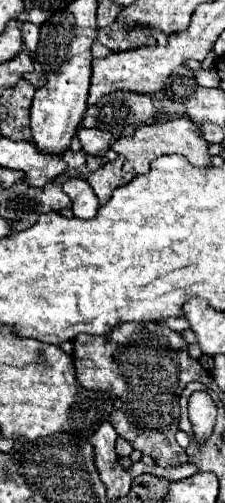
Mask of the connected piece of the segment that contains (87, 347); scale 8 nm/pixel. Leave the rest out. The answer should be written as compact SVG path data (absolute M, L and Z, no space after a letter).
M128 322L116 326L110 334L104 336L88 336L80 334L74 338L74 366L76 366L76 380L80 386L88 390L106 392L114 398L114 410L110 414L110 424L118 432L120 438L128 440L134 450L140 450L146 456L152 456L156 466L172 468L188 462L186 450L178 446L174 434L178 432L180 420L180 404L178 398L184 390L184 380L202 376L202 368L198 360L188 356L188 344L178 332L172 332L160 322Z

